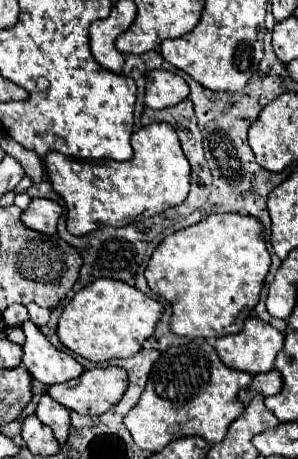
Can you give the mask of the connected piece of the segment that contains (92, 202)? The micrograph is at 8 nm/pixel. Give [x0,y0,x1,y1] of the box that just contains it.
[46,122,190,236]

